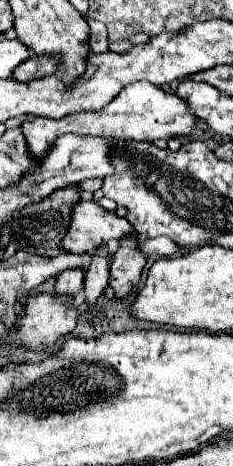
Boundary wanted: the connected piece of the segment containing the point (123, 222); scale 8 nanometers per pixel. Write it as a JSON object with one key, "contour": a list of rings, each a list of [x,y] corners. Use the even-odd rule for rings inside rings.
{"contour":[[[79,201],[71,209],[71,223],[63,239],[63,247],[69,253],[83,255],[95,251],[101,243],[117,241],[127,233],[133,233],[127,219],[119,219],[95,201]]]}

